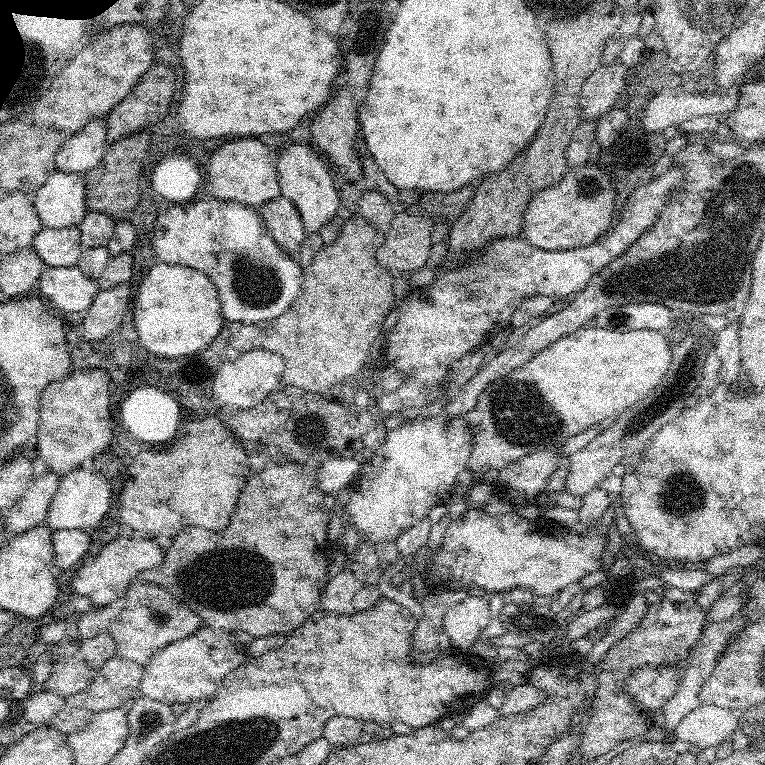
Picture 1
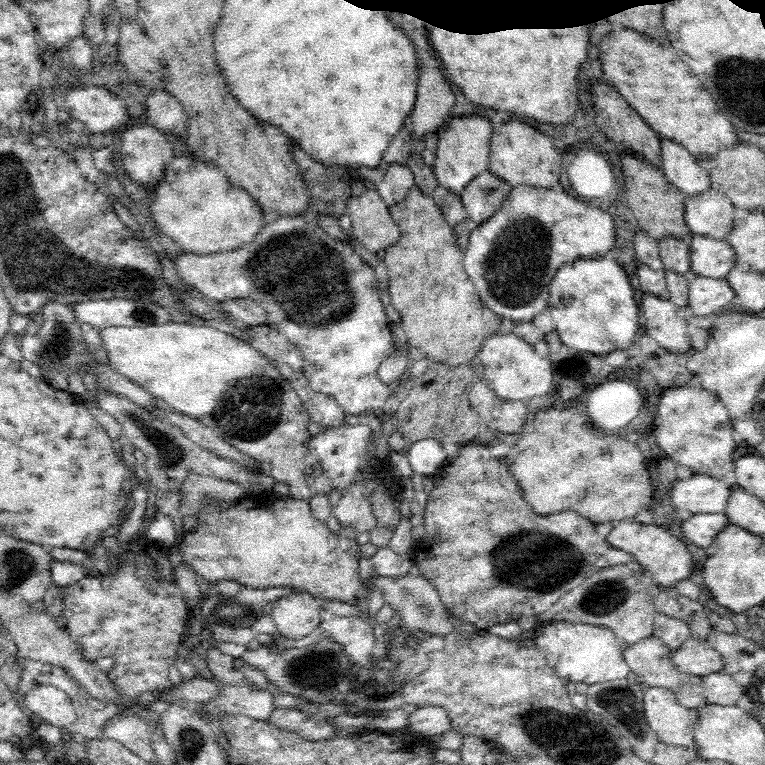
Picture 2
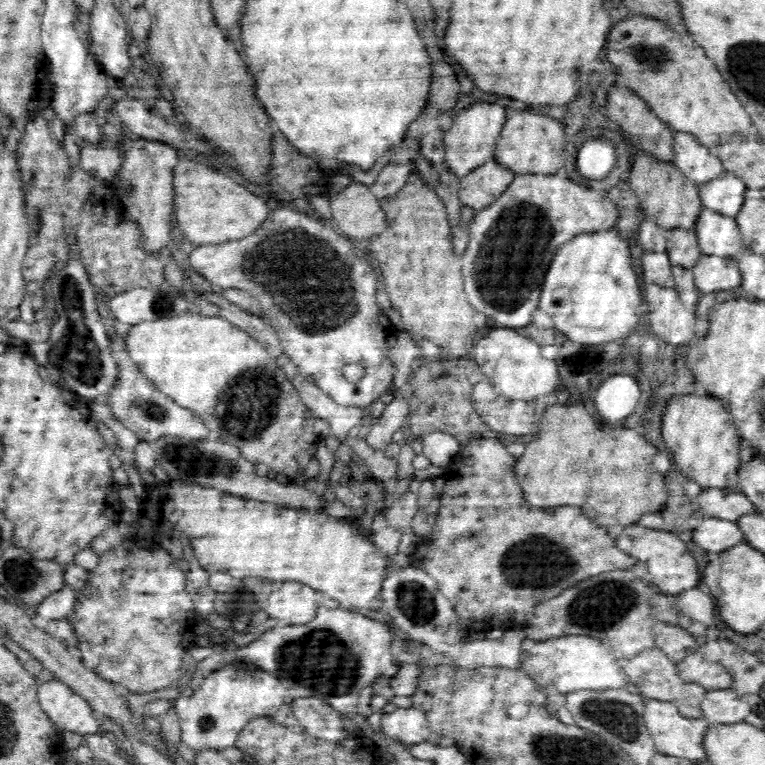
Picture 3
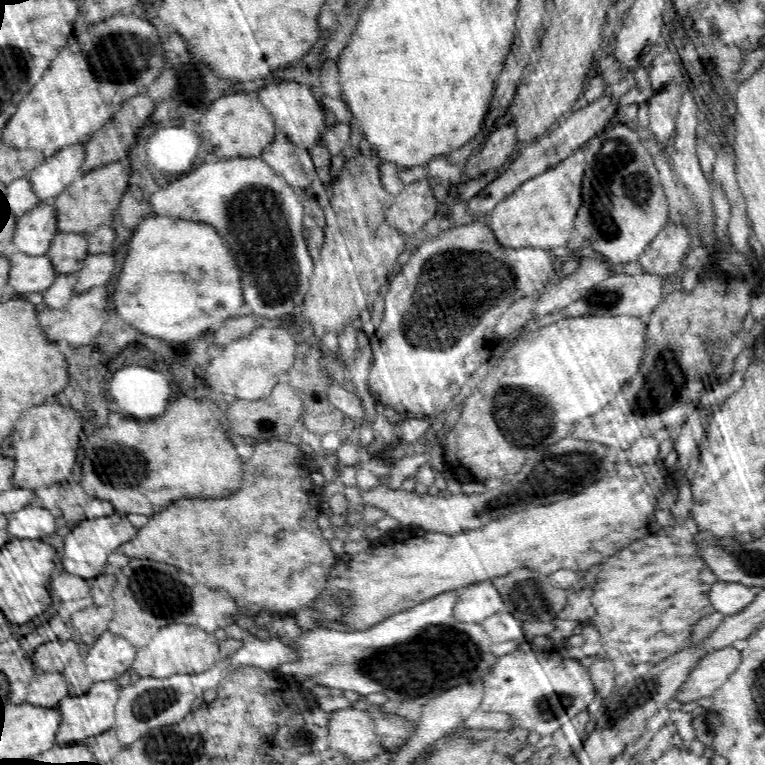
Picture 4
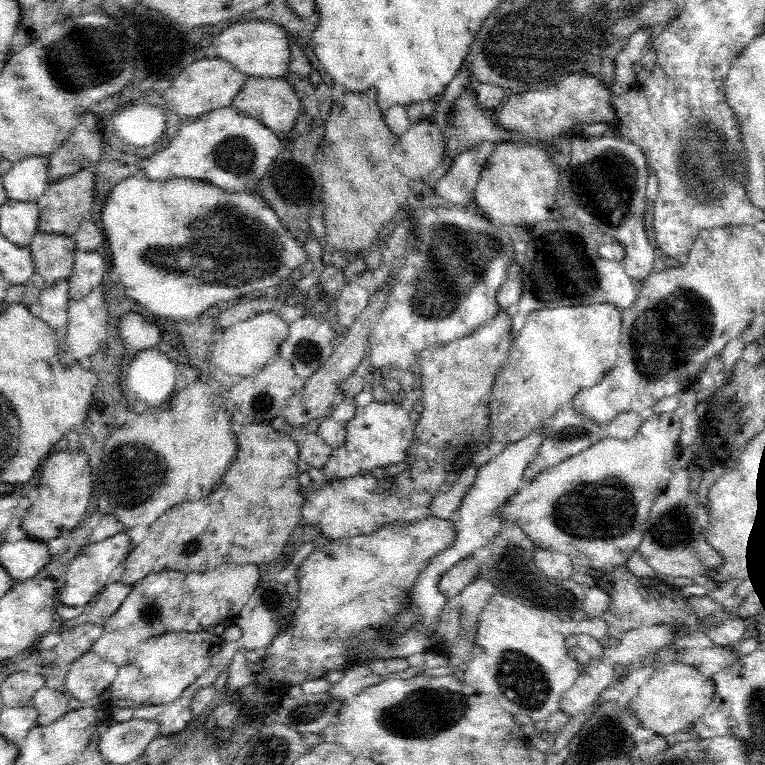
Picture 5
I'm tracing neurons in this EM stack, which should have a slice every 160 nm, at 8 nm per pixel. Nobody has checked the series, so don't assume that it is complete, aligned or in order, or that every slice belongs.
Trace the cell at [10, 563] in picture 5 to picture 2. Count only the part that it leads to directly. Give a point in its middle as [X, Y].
[702, 529]

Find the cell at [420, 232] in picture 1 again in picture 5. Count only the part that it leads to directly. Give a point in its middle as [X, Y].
[422, 146]

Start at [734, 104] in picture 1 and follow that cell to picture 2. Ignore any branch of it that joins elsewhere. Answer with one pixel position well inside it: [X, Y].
[103, 113]

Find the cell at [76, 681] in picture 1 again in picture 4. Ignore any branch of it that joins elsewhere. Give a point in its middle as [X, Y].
[52, 657]

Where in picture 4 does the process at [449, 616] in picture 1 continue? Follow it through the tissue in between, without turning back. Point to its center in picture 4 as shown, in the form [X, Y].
[478, 602]

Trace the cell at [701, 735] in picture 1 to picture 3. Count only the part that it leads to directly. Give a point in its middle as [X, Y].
[64, 707]

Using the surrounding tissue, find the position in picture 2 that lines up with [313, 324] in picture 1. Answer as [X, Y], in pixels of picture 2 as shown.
[458, 317]

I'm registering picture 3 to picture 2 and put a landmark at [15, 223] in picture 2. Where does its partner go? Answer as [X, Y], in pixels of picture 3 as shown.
[38, 221]

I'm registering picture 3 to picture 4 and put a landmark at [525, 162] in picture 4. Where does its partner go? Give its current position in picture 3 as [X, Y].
[238, 157]

